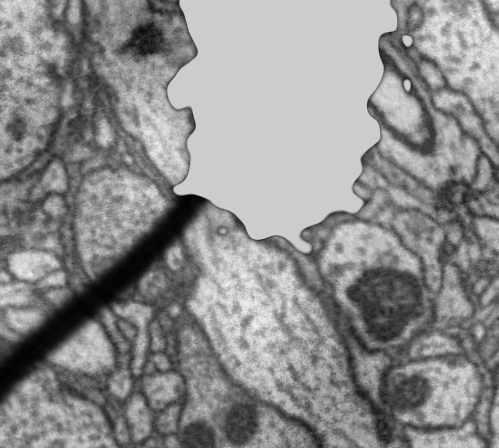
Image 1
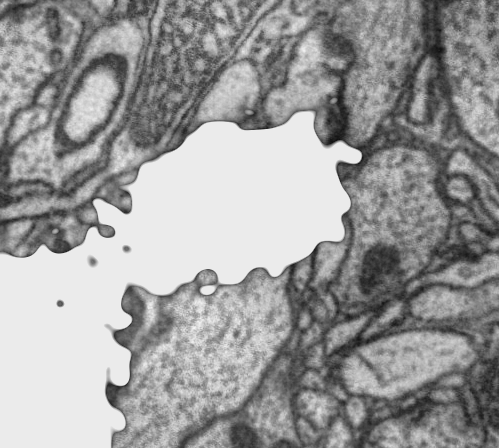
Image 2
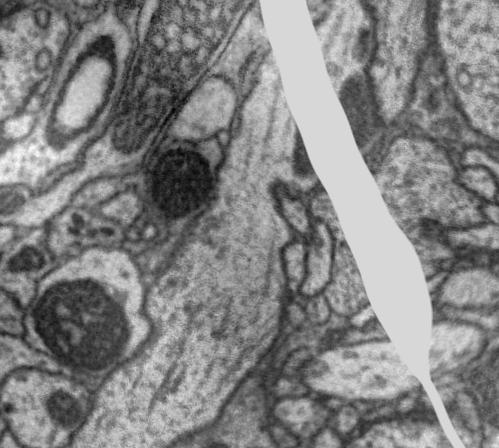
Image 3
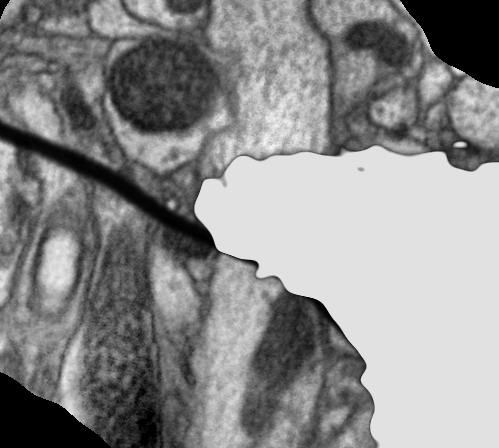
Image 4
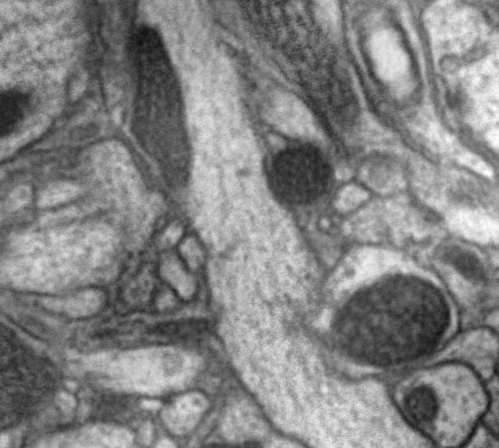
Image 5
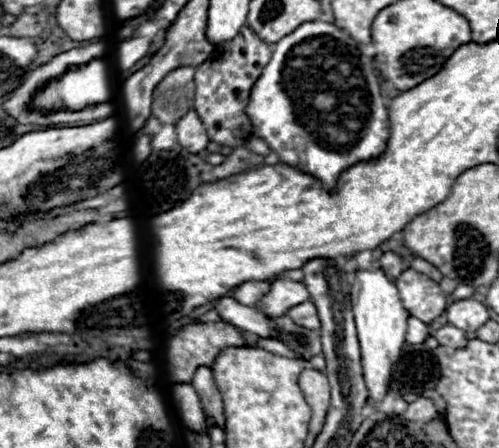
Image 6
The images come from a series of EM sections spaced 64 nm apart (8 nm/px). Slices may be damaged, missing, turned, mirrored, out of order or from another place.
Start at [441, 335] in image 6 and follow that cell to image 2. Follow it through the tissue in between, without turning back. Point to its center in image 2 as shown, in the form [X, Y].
[355, 412]

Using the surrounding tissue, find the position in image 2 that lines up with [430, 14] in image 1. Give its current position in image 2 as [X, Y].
[41, 37]

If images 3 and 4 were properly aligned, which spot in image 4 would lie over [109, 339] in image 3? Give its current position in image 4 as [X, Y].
[191, 90]

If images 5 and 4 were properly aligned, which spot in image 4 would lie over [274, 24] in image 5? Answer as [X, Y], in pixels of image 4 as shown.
[134, 371]

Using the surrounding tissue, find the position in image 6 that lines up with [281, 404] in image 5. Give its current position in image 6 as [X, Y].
[412, 200]

